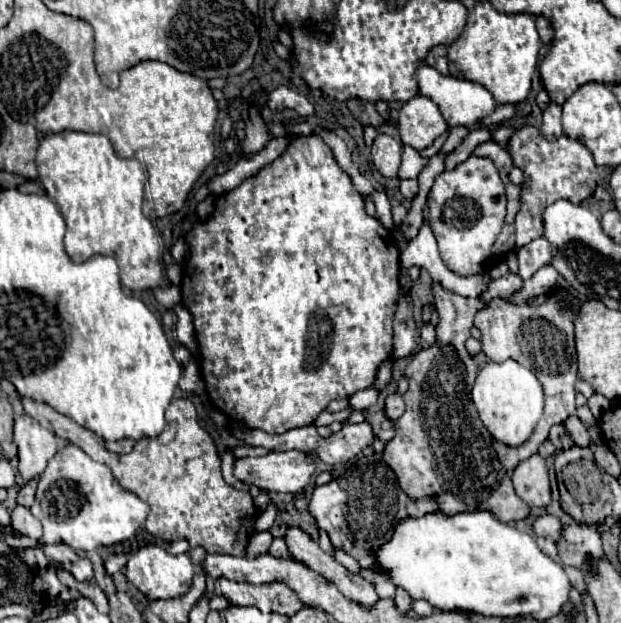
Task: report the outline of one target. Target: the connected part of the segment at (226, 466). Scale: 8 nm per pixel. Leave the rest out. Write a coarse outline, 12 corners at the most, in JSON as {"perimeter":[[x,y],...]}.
{"perimeter":[[230,451],[222,455],[222,475],[236,489],[248,489],[246,483],[232,475],[234,457]]}

